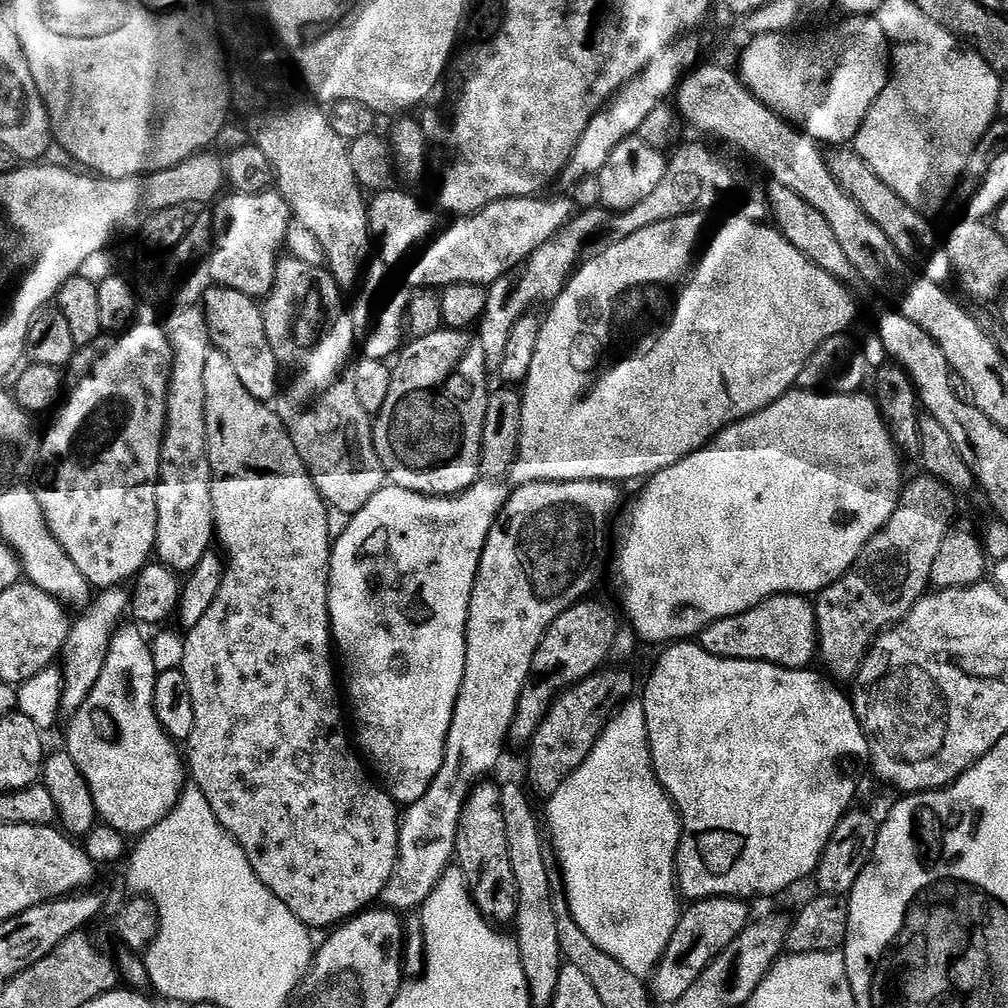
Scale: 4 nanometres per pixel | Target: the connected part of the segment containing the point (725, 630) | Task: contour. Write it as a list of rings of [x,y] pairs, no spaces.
[[[800,594],[771,596],[748,612],[715,620],[700,633],[698,643],[721,660],[757,660],[780,668],[804,670],[818,656],[816,610],[813,601]]]

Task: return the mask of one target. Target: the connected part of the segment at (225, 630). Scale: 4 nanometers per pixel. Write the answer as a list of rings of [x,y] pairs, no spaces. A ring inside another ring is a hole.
[[[209,351],[206,358],[206,366],[204,367],[204,389],[206,390],[206,435],[208,435],[208,467],[210,469],[210,487],[212,489],[212,506],[211,511],[214,513],[214,524],[216,520],[216,536],[220,539],[220,544],[224,547],[223,555],[226,557],[224,566],[224,577],[222,578],[222,586],[218,590],[218,598],[214,598],[214,606],[210,606],[210,610],[206,610],[206,614],[202,614],[202,622],[198,622],[198,626],[187,629],[186,635],[183,637],[184,642],[184,661],[182,669],[184,671],[185,680],[188,683],[189,694],[192,696],[194,706],[194,728],[193,733],[190,734],[186,741],[188,747],[188,768],[192,771],[192,780],[195,787],[204,799],[212,808],[212,815],[215,817],[215,823],[219,824],[237,844],[240,845],[241,850],[246,854],[246,858],[250,862],[253,874],[256,875],[257,880],[261,880],[263,884],[270,889],[272,895],[277,896],[282,903],[289,908],[289,910],[297,916],[301,922],[308,925],[309,929],[317,930],[316,928],[328,928],[339,925],[341,922],[365,911],[375,900],[381,899],[384,888],[392,881],[392,876],[396,872],[396,862],[400,859],[400,821],[401,817],[396,816],[398,804],[387,791],[379,783],[368,780],[368,776],[364,773],[364,768],[360,765],[360,760],[354,753],[348,749],[348,736],[344,733],[344,716],[340,713],[340,700],[336,697],[336,672],[332,669],[332,652],[334,656],[334,637],[332,634],[332,625],[328,615],[328,593],[330,591],[330,581],[332,578],[332,545],[334,543],[334,532],[328,529],[328,515],[330,509],[324,502],[320,491],[316,489],[316,482],[312,479],[307,471],[299,470],[295,472],[294,469],[288,468],[288,464],[301,463],[301,456],[296,448],[296,444],[288,436],[287,430],[284,428],[284,422],[280,419],[275,411],[272,412],[267,403],[255,400],[243,386],[242,381],[238,378],[237,371],[234,366],[230,364],[230,359],[223,355],[220,351]]]

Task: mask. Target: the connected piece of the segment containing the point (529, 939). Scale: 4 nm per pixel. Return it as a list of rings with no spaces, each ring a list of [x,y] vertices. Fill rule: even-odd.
[[[506,785],[501,789],[501,793],[498,797],[498,804],[500,807],[500,811],[503,814],[503,820],[504,820],[504,830],[507,833],[507,842],[509,842],[509,854],[511,856],[511,864],[512,864],[512,868],[513,868],[513,872],[514,872],[514,876],[515,876],[515,882],[518,886],[518,903],[517,903],[517,912],[515,914],[514,917],[514,925],[516,924],[516,928],[518,930],[518,934],[516,933],[516,941],[518,943],[519,946],[519,952],[521,954],[521,964],[523,966],[523,970],[525,972],[525,976],[527,978],[527,982],[528,982],[528,986],[530,988],[530,997],[531,997],[531,1003],[533,1005],[538,1006],[538,1003],[541,1002],[541,1000],[546,999],[546,1001],[550,998],[553,997],[553,994],[556,991],[557,988],[557,982],[559,980],[559,976],[560,976],[560,969],[561,966],[563,965],[563,954],[562,954],[562,950],[561,950],[561,945],[559,944],[559,938],[558,938],[558,928],[557,928],[557,922],[556,922],[556,918],[554,916],[554,910],[551,906],[551,896],[550,896],[550,892],[549,892],[549,886],[548,886],[548,876],[546,876],[546,869],[544,869],[544,861],[542,860],[542,852],[540,850],[540,844],[541,844],[541,840],[539,838],[539,821],[536,820],[536,816],[532,810],[532,806],[525,794],[526,790],[523,787],[520,787],[518,785]],[[532,866],[538,866],[538,868],[540,868],[540,872],[538,872],[538,882],[536,882],[536,880],[532,880],[532,878],[530,878],[530,880],[528,880],[528,876],[530,876],[530,872],[528,872],[528,874],[526,874],[526,872],[522,872],[522,870],[520,870],[520,868],[532,868]],[[532,882],[536,882],[536,884],[538,884],[538,890],[540,890],[540,892],[536,892],[536,894],[532,894],[532,888],[534,888],[534,886],[532,886]]]

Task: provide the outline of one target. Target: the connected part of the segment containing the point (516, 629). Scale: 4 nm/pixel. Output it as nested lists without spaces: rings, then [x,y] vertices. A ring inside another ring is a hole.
[[[539,480],[533,484],[521,484],[509,495],[504,509],[497,516],[490,534],[486,538],[484,553],[480,559],[480,569],[476,572],[476,584],[472,587],[472,597],[468,607],[468,629],[466,644],[524,644],[530,650],[538,650],[545,630],[568,608],[573,608],[589,595],[588,592],[600,580],[600,571],[604,568],[604,551],[608,548],[608,531],[612,528],[612,519],[620,508],[620,492],[615,483],[606,480]]]

